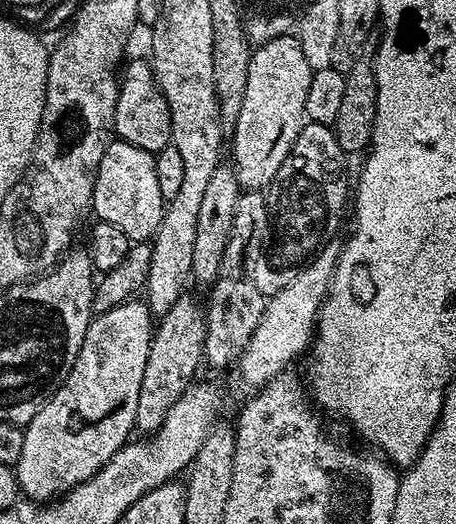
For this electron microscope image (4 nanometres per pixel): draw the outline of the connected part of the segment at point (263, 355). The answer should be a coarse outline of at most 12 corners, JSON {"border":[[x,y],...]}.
{"border":[[325,246],[269,295],[238,357],[246,392],[279,377],[314,341],[338,267]]}

